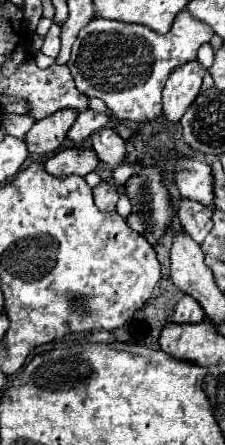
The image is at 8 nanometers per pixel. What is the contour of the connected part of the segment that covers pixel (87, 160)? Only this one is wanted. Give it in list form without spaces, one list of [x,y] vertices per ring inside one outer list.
[[[66,148],[56,152],[46,160],[46,172],[58,178],[66,178],[70,174],[86,176],[98,166],[98,156],[86,148]]]

